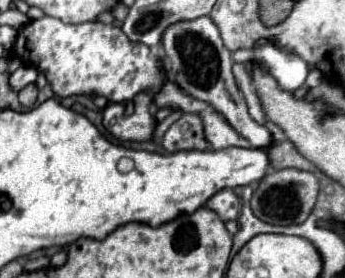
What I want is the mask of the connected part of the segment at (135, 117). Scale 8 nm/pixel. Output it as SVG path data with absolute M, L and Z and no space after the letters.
M145 92L135 98L135 112L131 116L125 114L125 104L109 104L103 110L105 130L121 142L151 140L151 134L155 128L155 120L149 112L151 104L153 104L153 98Z

